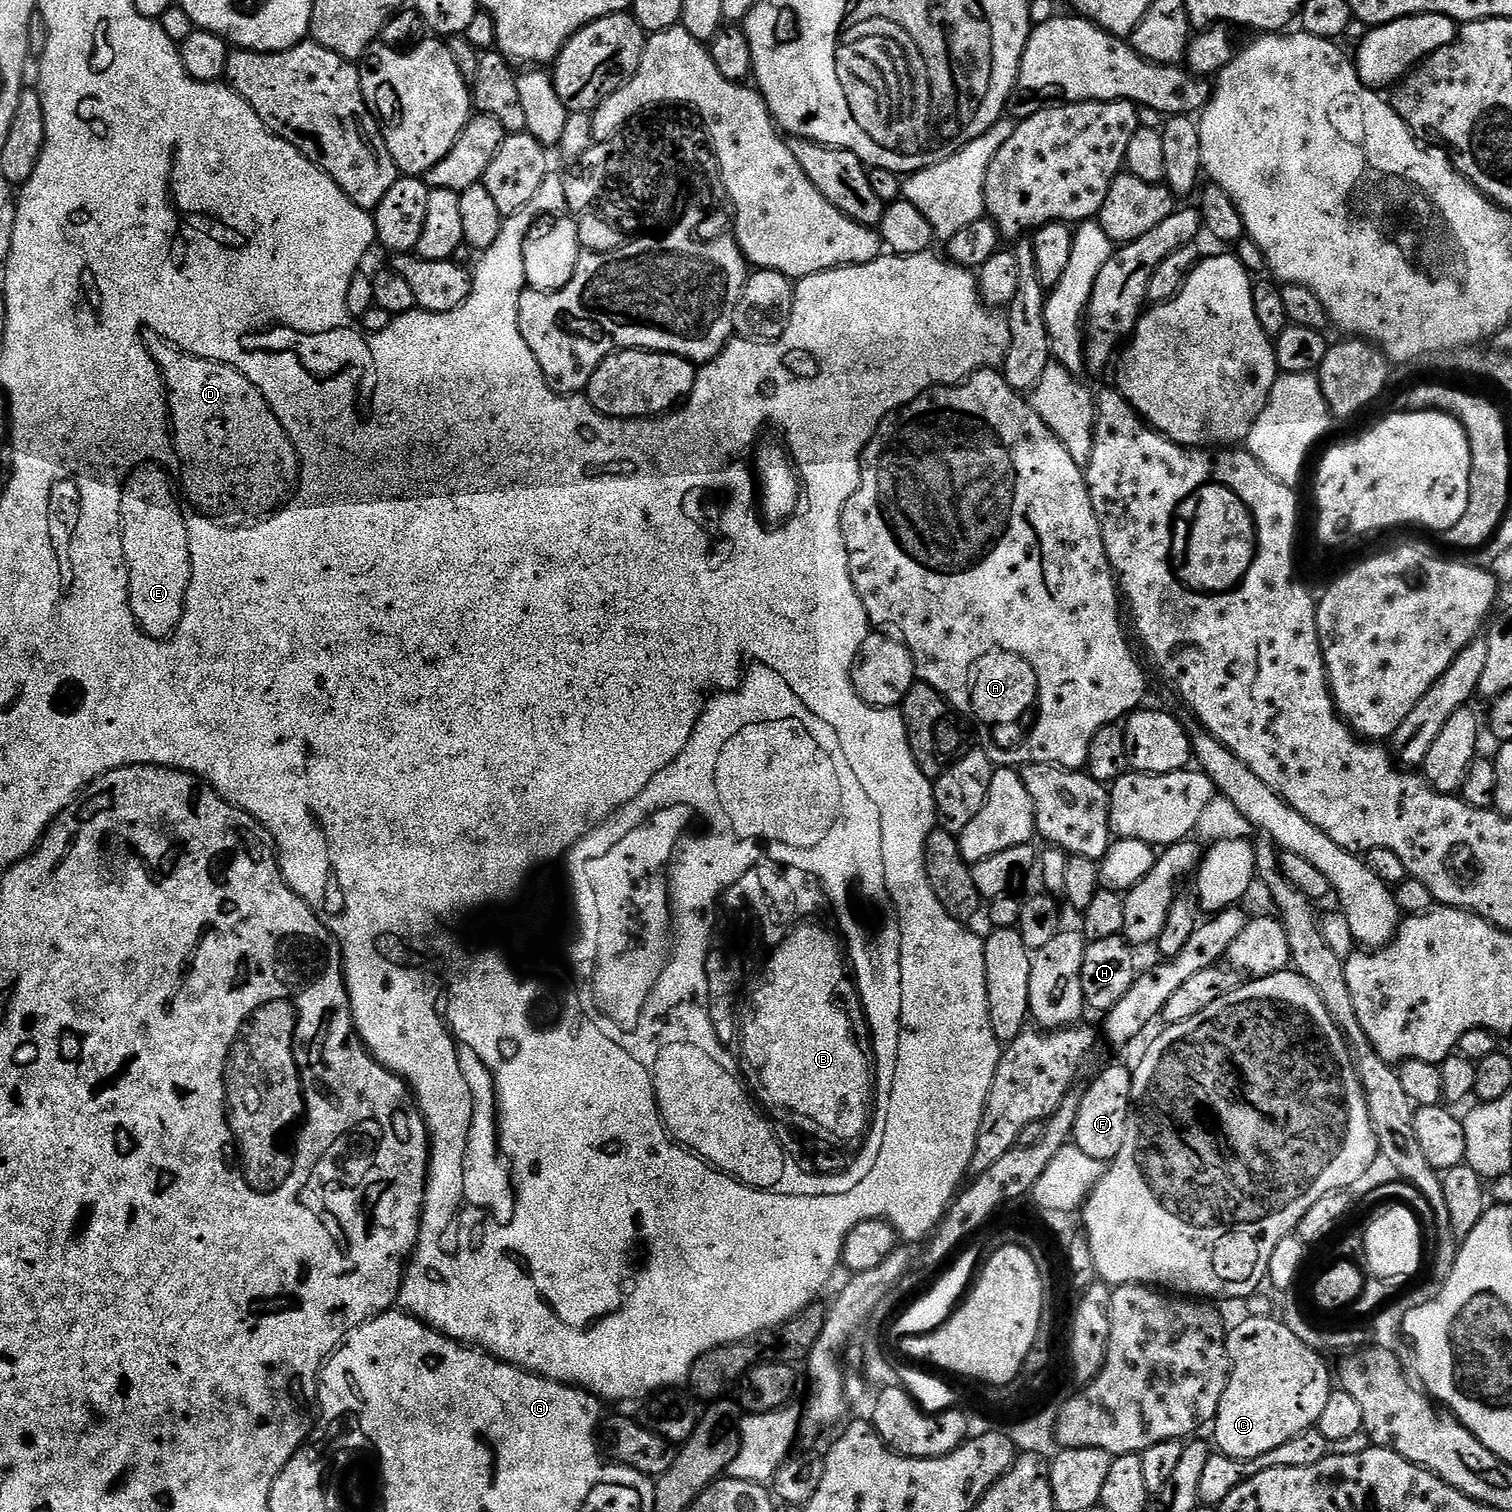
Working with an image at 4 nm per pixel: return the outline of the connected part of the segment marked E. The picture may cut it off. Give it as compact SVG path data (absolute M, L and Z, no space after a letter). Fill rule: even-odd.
M149 462L147 464L141 464L139 468L135 468L133 472L128 475L127 480L124 482L124 489L122 490L122 506L120 507L120 529L122 530L122 550L124 551L124 557L126 558L126 566L128 567L128 597L130 598L130 610L134 614L134 618L136 619L136 624L147 634L150 638L154 638L155 640L170 640L174 633L176 633L176 628L182 622L182 618L184 617L184 607L186 606L186 598L188 597L188 587L190 586L190 582L192 581L192 577L194 575L194 557L192 555L192 546L193 541L190 539L190 524L184 521L184 512L180 509L180 500L181 497L178 495L176 497L176 492L172 489L172 484L168 481L168 476L163 467L157 466L155 463Z

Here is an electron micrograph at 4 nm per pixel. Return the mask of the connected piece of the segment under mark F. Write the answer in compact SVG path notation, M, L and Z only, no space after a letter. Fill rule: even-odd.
M1112 1064L1093 1078L1088 1089L1083 1089L1078 1118L1074 1118L1071 1143L1089 1158L1111 1162L1115 1160L1118 1150L1122 1150L1122 1142L1126 1142L1128 1113L1132 1111L1132 1074L1131 1067Z

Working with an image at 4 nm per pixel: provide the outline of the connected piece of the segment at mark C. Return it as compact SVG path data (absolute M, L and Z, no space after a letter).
M1248 1316L1244 1318L1244 1321L1242 1321L1233 1332L1231 1329L1231 1331L1227 1333L1226 1343L1228 1346L1228 1362L1230 1365L1228 1385L1222 1394L1222 1402L1218 1406L1214 1421L1216 1444L1220 1447L1217 1448L1219 1455L1229 1456L1235 1460L1258 1458L1262 1454L1270 1454L1274 1450L1291 1445L1297 1438L1303 1437L1319 1425L1320 1419L1322 1418L1322 1409L1326 1407L1326 1402L1330 1402L1330 1394L1334 1391L1333 1373L1332 1376L1328 1373L1328 1364L1320 1357L1323 1355L1321 1355L1317 1349L1306 1346L1306 1342L1302 1342L1302 1338L1295 1336L1294 1330L1290 1330L1285 1326L1283 1319L1273 1318L1272 1316Z

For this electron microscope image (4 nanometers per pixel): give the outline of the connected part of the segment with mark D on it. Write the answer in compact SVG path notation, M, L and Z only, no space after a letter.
M145 331L144 344L148 348L148 353L152 355L152 357L154 358L154 362L158 366L158 370L160 371L160 377L162 377L164 380L164 390L168 394L168 411L170 413L170 431L172 433L172 443L174 445L174 456L175 456L175 459L178 461L178 464L180 460L181 466L184 467L184 492L185 493L183 492L183 495L186 497L186 500L187 500L186 495L188 495L188 500L190 503L193 504L194 507L197 508L195 510L197 513L200 513L206 516L211 516L212 519L217 522L227 522L229 525L232 525L232 526L240 526L240 525L243 525L245 522L256 522L256 521L259 521L261 518L267 518L271 516L273 512L277 511L277 509L279 509L281 505L283 505L285 501L287 501L289 497L291 497L293 493L295 493L299 485L300 455L296 453L296 448L295 446L292 445L292 439L289 438L288 435L286 434L286 430L282 426L282 422L278 422L278 418L274 414L274 410L270 410L270 406L266 402L266 398L264 397L264 395L260 391L258 391L257 388L255 388L255 386L253 386L253 384L251 384L249 380L246 379L246 377L243 376L241 372L239 372L238 370L234 370L232 367L230 367L230 365L219 364L218 362L214 362L213 360L207 360L206 358L198 358L197 356L190 356L188 355L188 353L180 351L180 349L177 348L176 345L172 344L168 340L164 340L163 338L161 338L161 336L157 334L157 332Z

